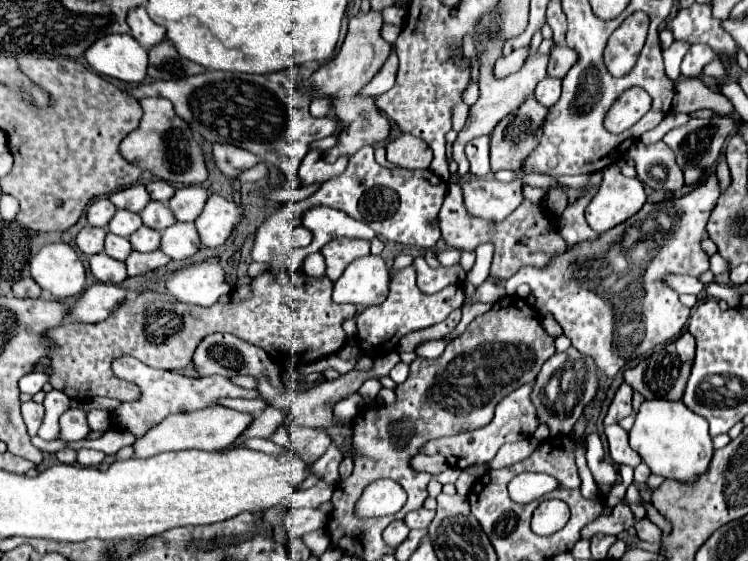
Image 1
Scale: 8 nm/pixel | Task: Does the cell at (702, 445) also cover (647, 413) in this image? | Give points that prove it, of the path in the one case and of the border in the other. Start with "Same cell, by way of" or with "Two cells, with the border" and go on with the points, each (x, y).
Same cell, by way of (676, 429)

